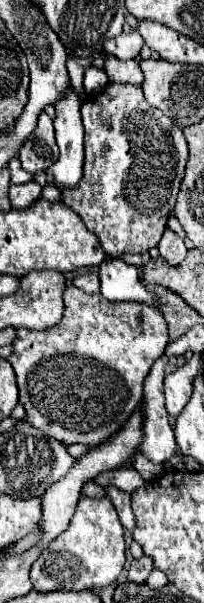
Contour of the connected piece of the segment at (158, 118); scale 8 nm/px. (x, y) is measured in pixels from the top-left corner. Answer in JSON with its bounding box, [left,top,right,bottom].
[62,83,188,253]

